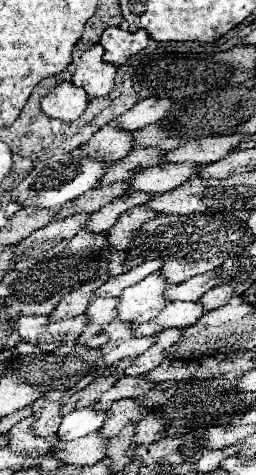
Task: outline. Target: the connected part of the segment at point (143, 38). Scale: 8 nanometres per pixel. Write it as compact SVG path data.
M110 26L104 30L100 44L106 50L106 54L104 54L106 62L126 64L126 60L130 56L134 56L136 52L146 48L148 32L144 32L144 30L128 32L128 30L122 30L120 26Z

